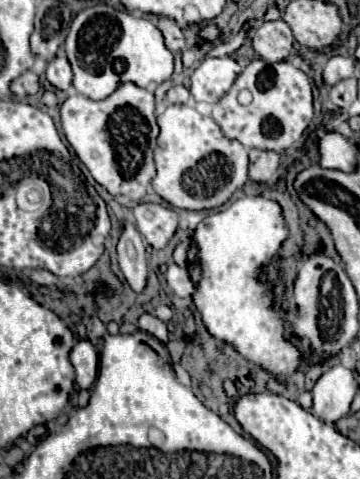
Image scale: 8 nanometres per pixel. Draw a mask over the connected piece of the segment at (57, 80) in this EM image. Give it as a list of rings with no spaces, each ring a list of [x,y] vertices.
[[[55,57],[47,65],[47,79],[49,79],[49,83],[53,83],[61,91],[69,91],[71,89],[73,73],[71,73],[71,65],[69,65],[67,57]]]

